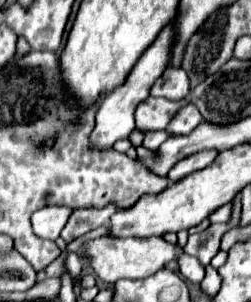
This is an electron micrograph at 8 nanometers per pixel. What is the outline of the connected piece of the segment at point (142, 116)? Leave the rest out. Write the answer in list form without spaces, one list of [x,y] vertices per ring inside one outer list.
[[[148,96],[136,108],[136,114],[134,114],[136,116],[136,128],[142,132],[164,130],[168,120],[172,120],[172,116],[176,116],[178,108],[182,108],[188,102],[190,102],[190,98],[182,98],[182,100],[172,102],[172,100]]]

